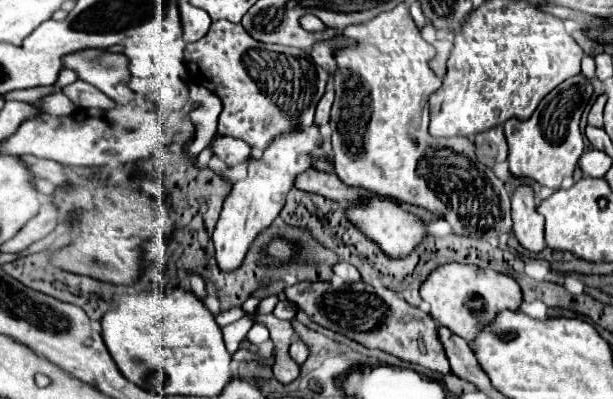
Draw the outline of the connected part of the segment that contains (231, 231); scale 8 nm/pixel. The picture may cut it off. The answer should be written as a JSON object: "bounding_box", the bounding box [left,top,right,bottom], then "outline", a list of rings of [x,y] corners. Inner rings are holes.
{"bounding_box":[213,126,327,272],"outline":[[[313,126],[313,128],[279,136],[261,156],[249,160],[249,174],[245,180],[235,182],[231,194],[223,204],[219,222],[213,232],[217,264],[223,272],[235,272],[243,264],[253,240],[279,216],[281,202],[271,202],[271,200],[277,194],[289,192],[289,188],[293,188],[295,176],[311,168],[311,156],[321,156],[321,158],[327,156],[321,144],[323,144],[323,136],[319,128]]]}

